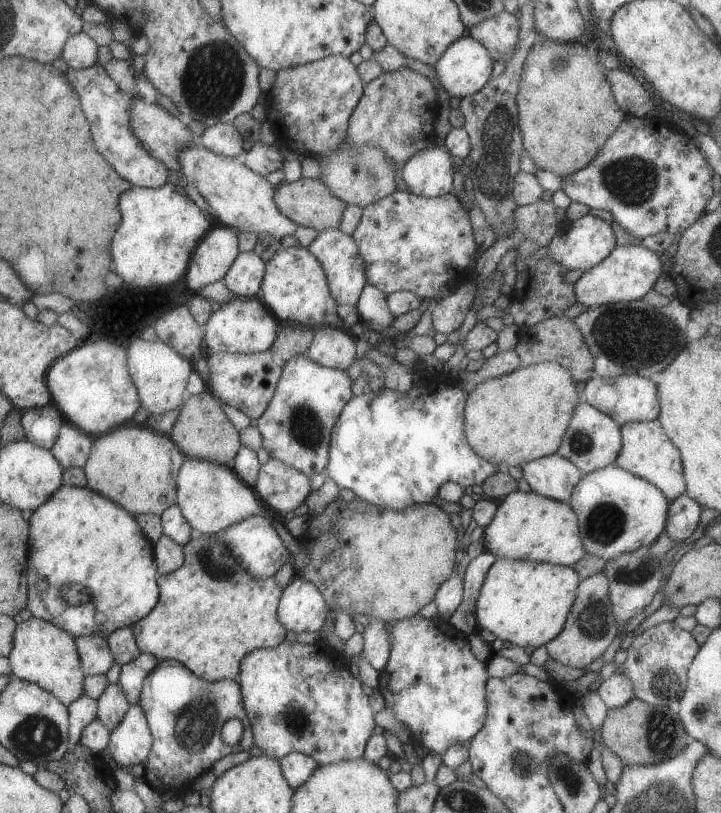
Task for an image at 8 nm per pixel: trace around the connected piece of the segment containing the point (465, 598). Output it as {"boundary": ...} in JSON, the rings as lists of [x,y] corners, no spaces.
{"boundary":[[[483,551],[472,558],[464,570],[462,579],[462,599],[459,606],[450,614],[448,622],[457,630],[469,635],[475,630],[467,625],[467,614],[473,614],[476,598],[479,596],[482,582],[488,568],[496,558],[489,552]]]}

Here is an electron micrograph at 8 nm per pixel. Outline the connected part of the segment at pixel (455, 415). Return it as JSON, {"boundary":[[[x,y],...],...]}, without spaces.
{"boundary":[[[443,370],[430,373],[430,378],[424,379],[424,383],[420,386],[413,386],[406,395],[398,395],[387,388],[383,388],[380,391],[377,391],[377,393],[373,393],[372,391],[361,393],[355,397],[351,397],[346,402],[346,405],[341,409],[335,424],[332,426],[328,448],[328,463],[324,468],[327,476],[333,480],[339,489],[347,488],[347,490],[353,492],[354,496],[358,496],[369,504],[375,504],[384,509],[395,509],[398,511],[410,504],[429,503],[431,498],[433,498],[433,495],[437,494],[439,486],[444,482],[455,482],[455,484],[459,484],[459,486],[463,488],[467,488],[467,486],[471,488],[471,486],[475,486],[475,484],[480,485],[495,471],[501,470],[494,464],[479,458],[479,456],[475,454],[475,451],[471,450],[471,447],[465,440],[463,434],[463,407],[467,398],[467,393],[460,389],[461,386],[457,384],[455,378],[451,378],[451,376]]]}

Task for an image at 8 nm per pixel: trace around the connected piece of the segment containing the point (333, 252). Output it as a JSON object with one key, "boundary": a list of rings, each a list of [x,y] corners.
{"boundary":[[[338,228],[327,229],[321,231],[306,249],[319,261],[326,276],[329,292],[336,304],[355,306],[362,288],[367,284],[364,264],[351,236],[343,234]]]}

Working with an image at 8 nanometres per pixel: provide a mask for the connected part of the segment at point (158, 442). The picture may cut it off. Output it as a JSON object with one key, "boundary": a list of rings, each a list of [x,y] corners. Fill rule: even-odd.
{"boundary":[[[131,422],[93,438],[89,456],[82,469],[86,476],[86,487],[89,490],[112,500],[128,513],[134,516],[141,513],[160,515],[166,508],[176,504],[175,481],[184,459],[185,456],[170,437],[155,432],[145,424],[137,425]]]}

